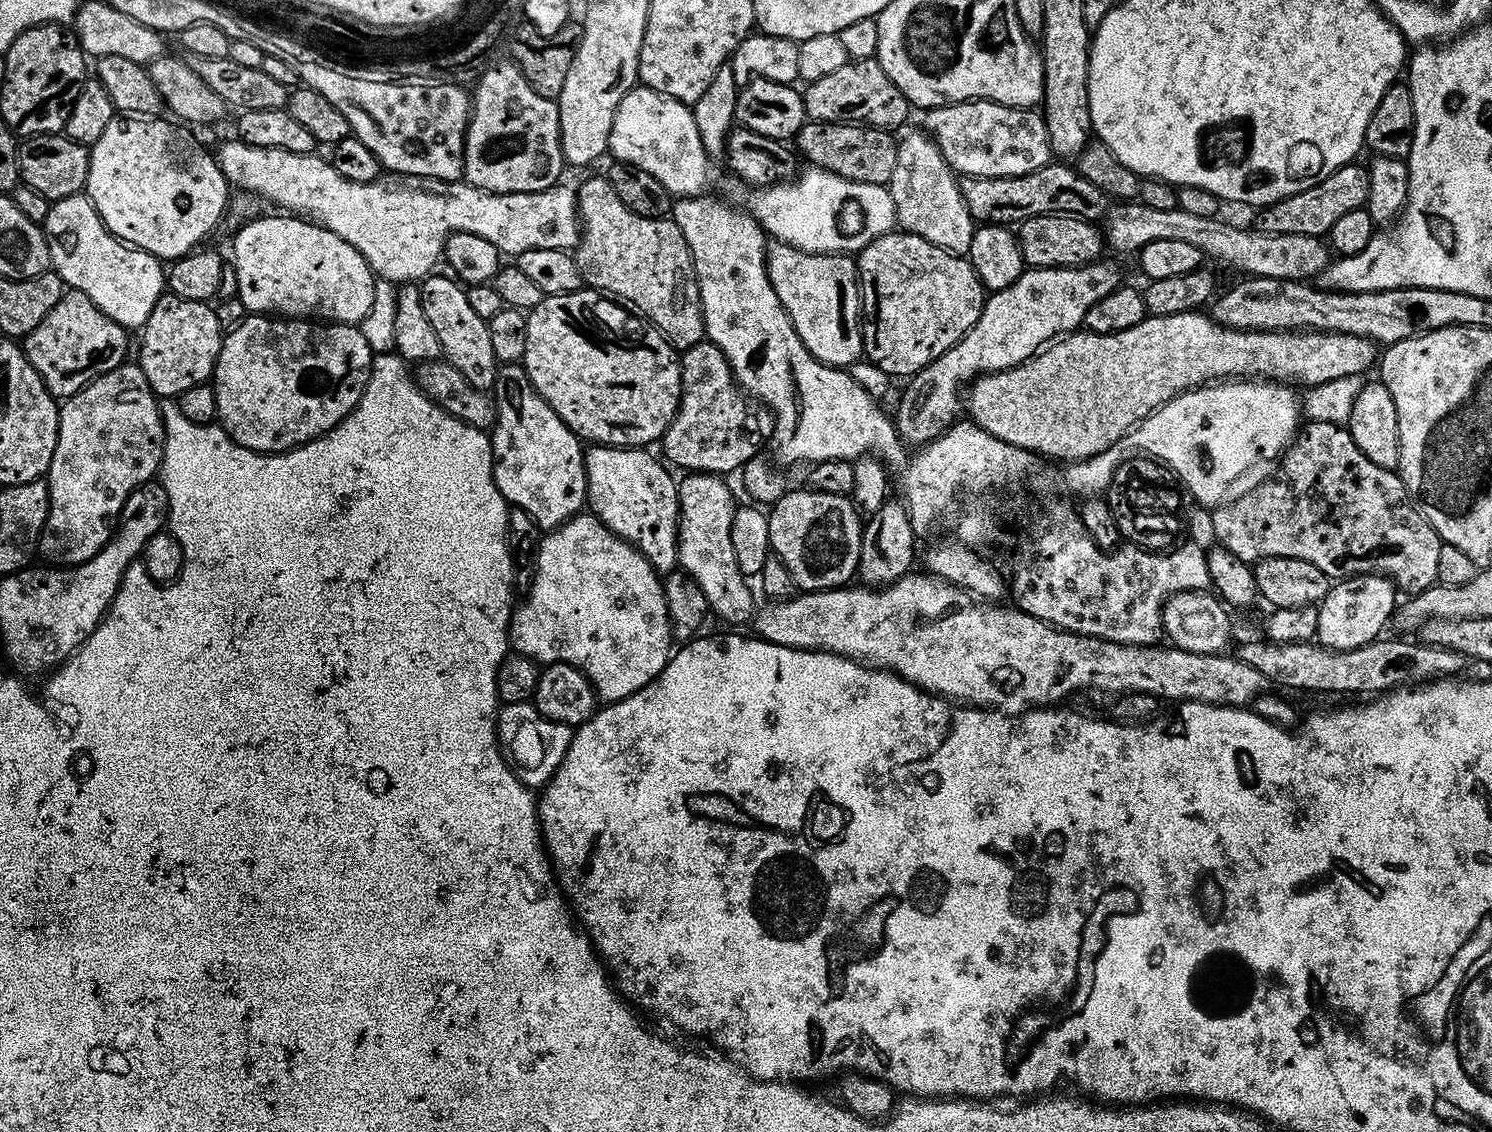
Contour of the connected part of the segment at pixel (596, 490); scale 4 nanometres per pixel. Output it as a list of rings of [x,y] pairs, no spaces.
[[[625,444],[593,445],[585,451],[585,468],[588,474],[589,507],[598,520],[624,543],[643,553],[657,573],[669,574],[680,562],[679,485],[677,479],[661,461],[659,455],[643,448],[626,447]]]

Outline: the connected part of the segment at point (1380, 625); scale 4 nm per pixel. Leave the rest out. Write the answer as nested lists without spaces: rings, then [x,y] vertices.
[[[1364,574],[1351,581],[1352,588],[1336,586],[1318,604],[1320,628],[1318,640],[1321,645],[1331,646],[1338,652],[1364,648],[1381,635],[1396,608],[1398,589],[1387,575]]]

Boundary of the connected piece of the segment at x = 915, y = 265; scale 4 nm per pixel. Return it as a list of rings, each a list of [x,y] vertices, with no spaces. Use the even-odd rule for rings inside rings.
[[[893,234],[884,237],[882,240],[877,240],[871,248],[867,249],[866,256],[869,256],[872,260],[880,260],[876,264],[876,325],[870,328],[866,336],[866,356],[875,367],[879,368],[889,378],[895,378],[895,376],[915,378],[919,372],[925,372],[931,364],[938,362],[948,352],[959,347],[980,323],[986,305],[986,289],[983,282],[978,278],[978,274],[972,268],[971,260],[962,256],[951,256],[949,252],[943,252],[940,248],[935,248],[933,244],[921,242],[912,234],[904,234],[904,237],[900,237],[900,234]]]

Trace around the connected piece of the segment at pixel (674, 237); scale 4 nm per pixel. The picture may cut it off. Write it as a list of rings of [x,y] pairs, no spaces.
[[[611,179],[588,180],[581,188],[578,188],[578,220],[582,225],[580,243],[575,249],[575,254],[580,258],[580,265],[587,273],[592,284],[604,288],[609,297],[620,298],[628,304],[634,300],[641,304],[652,314],[656,314],[654,304],[660,302],[660,292],[668,296],[668,304],[677,305],[672,296],[681,299],[682,286],[684,284],[684,268],[691,269],[694,263],[692,249],[688,247],[688,239],[680,225],[672,218],[649,218],[637,216],[618,198]]]

